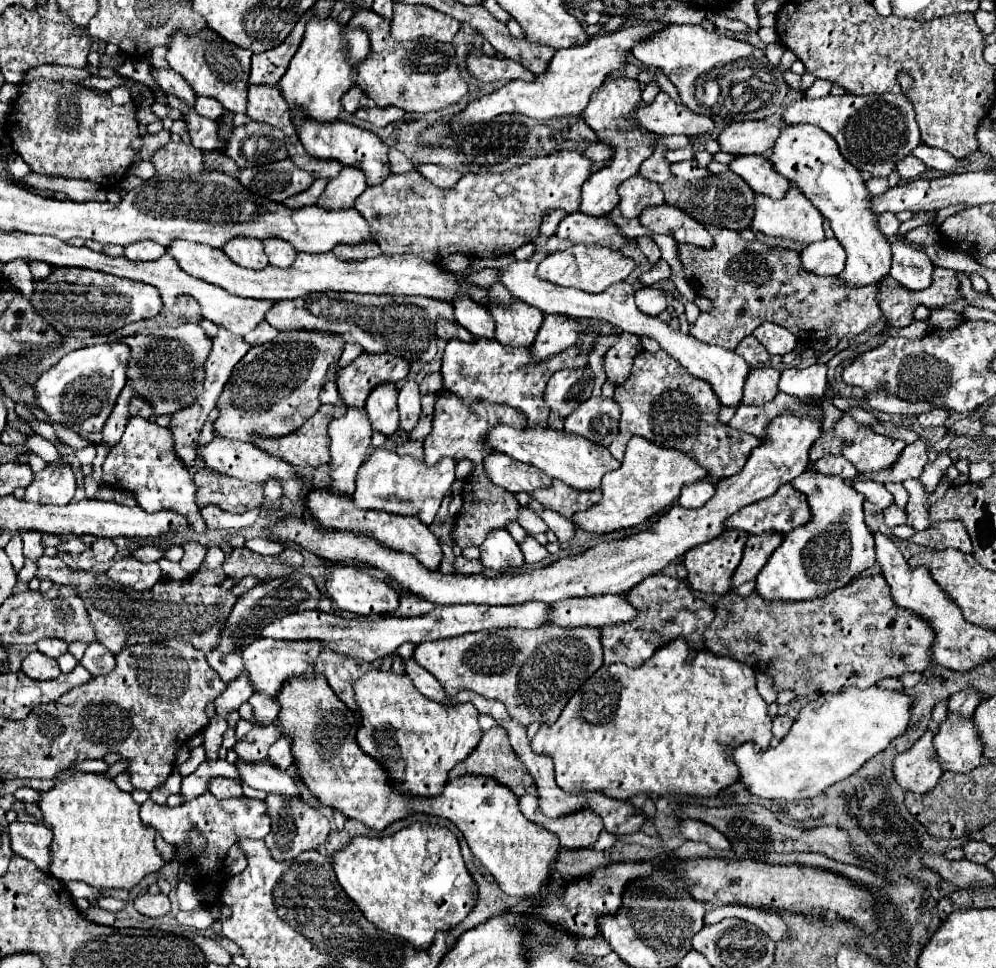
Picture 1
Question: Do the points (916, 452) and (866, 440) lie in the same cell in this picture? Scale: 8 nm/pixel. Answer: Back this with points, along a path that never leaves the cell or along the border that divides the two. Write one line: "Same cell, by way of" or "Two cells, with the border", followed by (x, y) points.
Two cells, with the border (859, 473), (880, 473), (890, 469), (908, 444)

